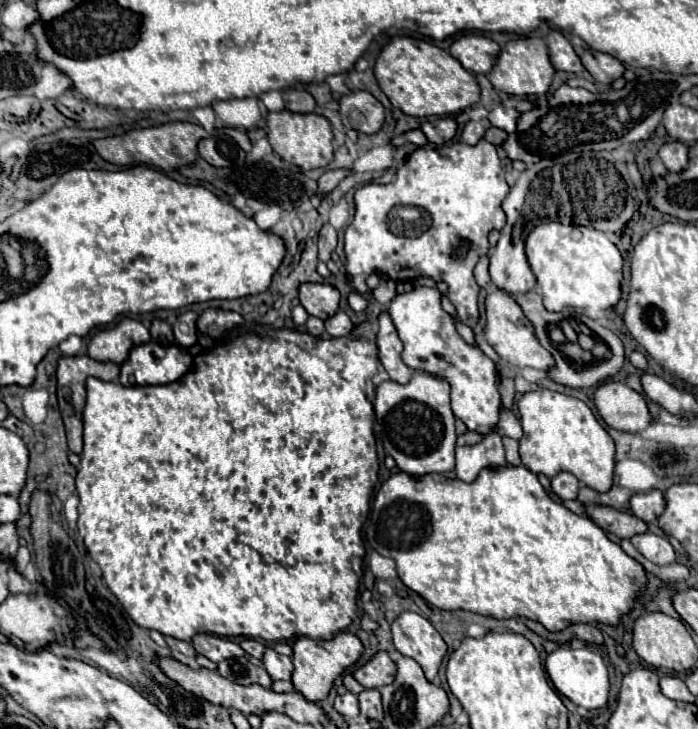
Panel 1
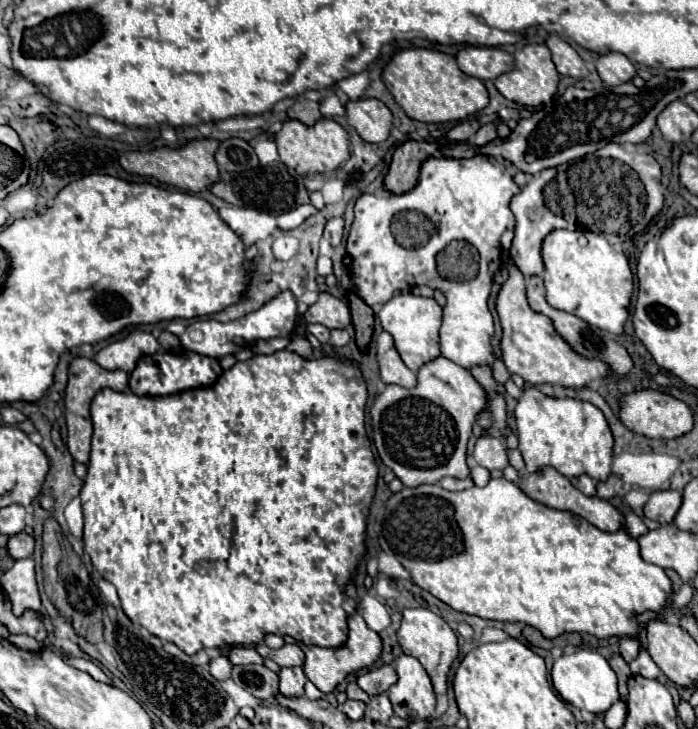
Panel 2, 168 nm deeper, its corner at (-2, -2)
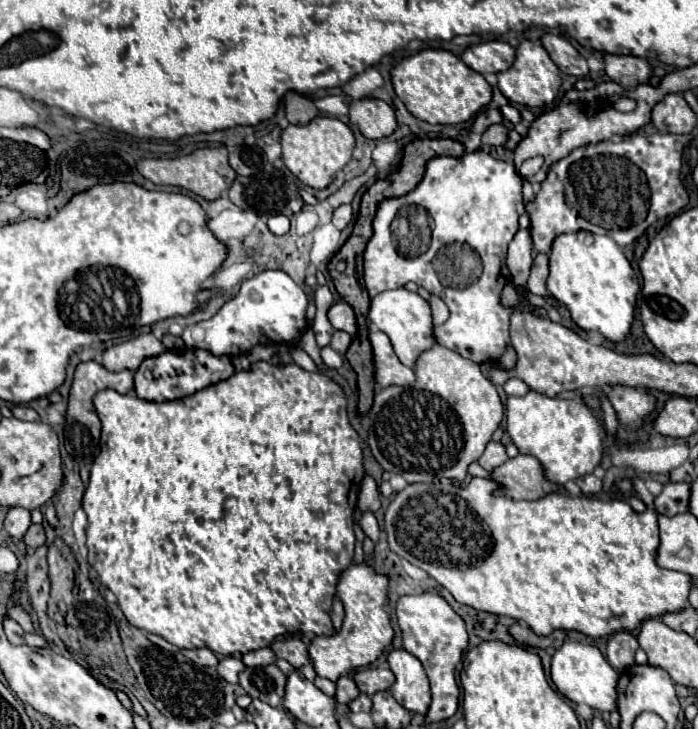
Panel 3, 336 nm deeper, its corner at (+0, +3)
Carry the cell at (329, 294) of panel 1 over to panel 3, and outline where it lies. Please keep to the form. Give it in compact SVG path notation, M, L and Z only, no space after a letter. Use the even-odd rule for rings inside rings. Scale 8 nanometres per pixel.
M336 301L332 303L332 307L328 309L328 319L330 319L330 325L334 329L340 329L340 331L346 331L350 333L352 337L356 335L356 315L352 311L352 307L344 301Z

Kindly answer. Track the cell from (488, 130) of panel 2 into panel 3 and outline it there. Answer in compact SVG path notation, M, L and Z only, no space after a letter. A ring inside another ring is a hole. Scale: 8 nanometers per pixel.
M498 123L498 125L490 125L484 133L482 133L482 143L486 145L504 145L506 143L506 135L508 135L508 127Z

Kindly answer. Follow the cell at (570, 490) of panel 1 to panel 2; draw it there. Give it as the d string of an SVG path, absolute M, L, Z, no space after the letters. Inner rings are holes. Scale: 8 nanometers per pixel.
M578 476L572 480L572 484L586 496L596 496L596 482L590 476Z

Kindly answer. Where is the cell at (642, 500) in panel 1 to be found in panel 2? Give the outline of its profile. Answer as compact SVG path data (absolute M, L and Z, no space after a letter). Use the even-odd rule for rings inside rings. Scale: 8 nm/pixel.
M676 490L652 492L650 500L644 506L644 514L652 520L658 520L660 524L670 524L680 504L682 504L682 492L676 492Z

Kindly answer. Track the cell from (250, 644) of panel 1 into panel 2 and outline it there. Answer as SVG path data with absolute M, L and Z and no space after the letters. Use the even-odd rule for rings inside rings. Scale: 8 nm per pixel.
M264 642L256 646L256 652L262 658L272 658L280 666L302 666L304 664L304 652L296 644L284 644L282 648L268 648Z

